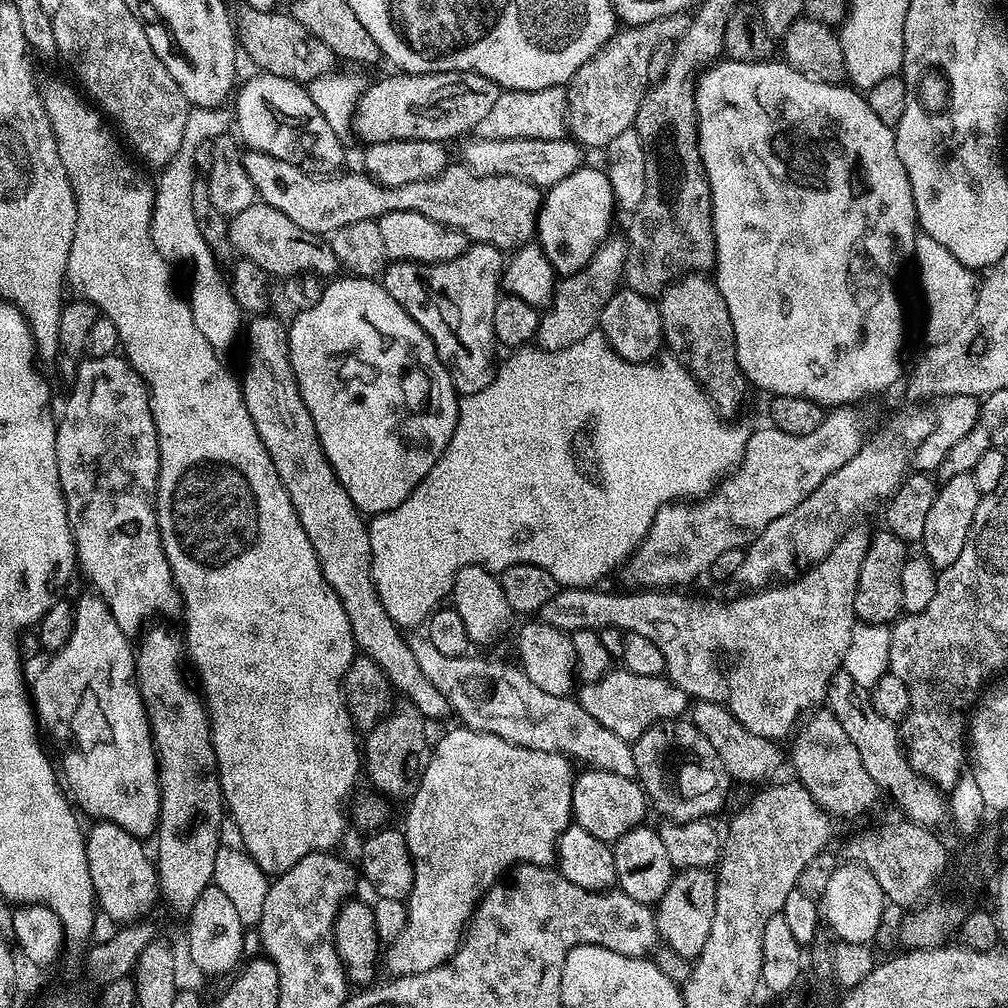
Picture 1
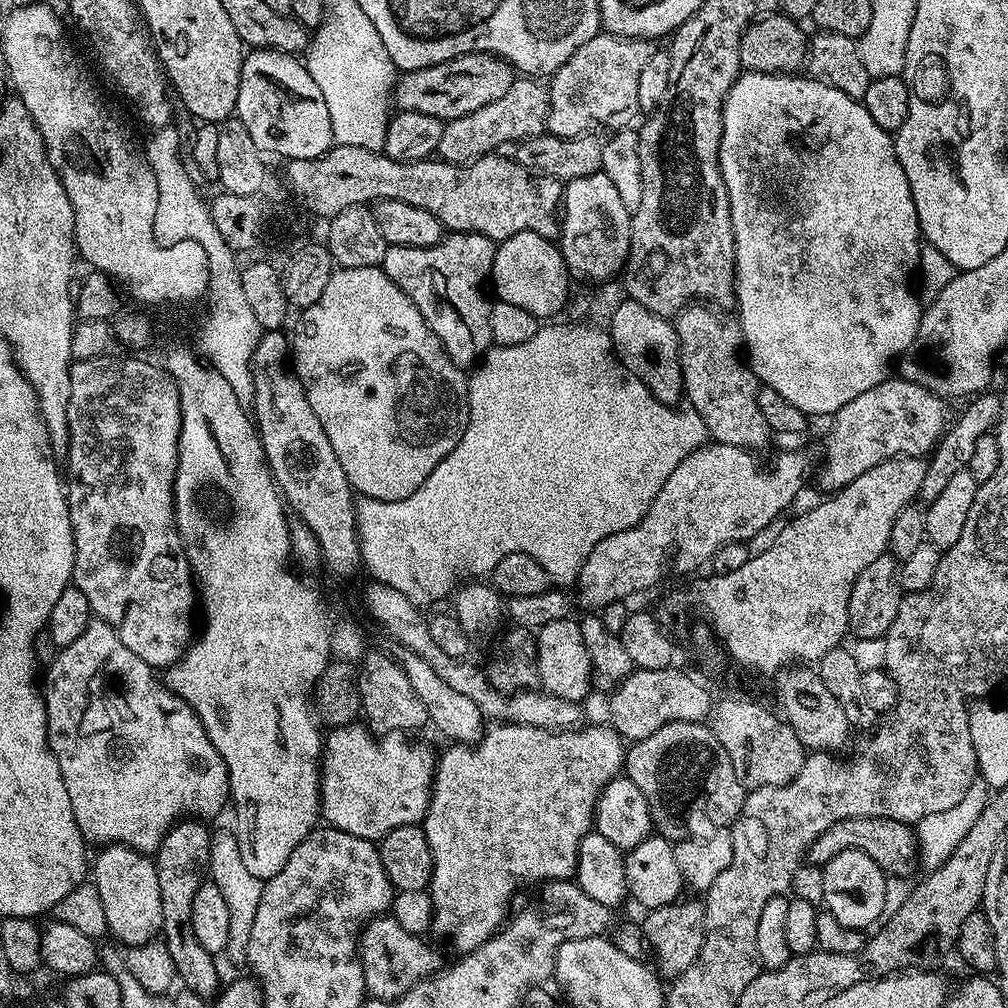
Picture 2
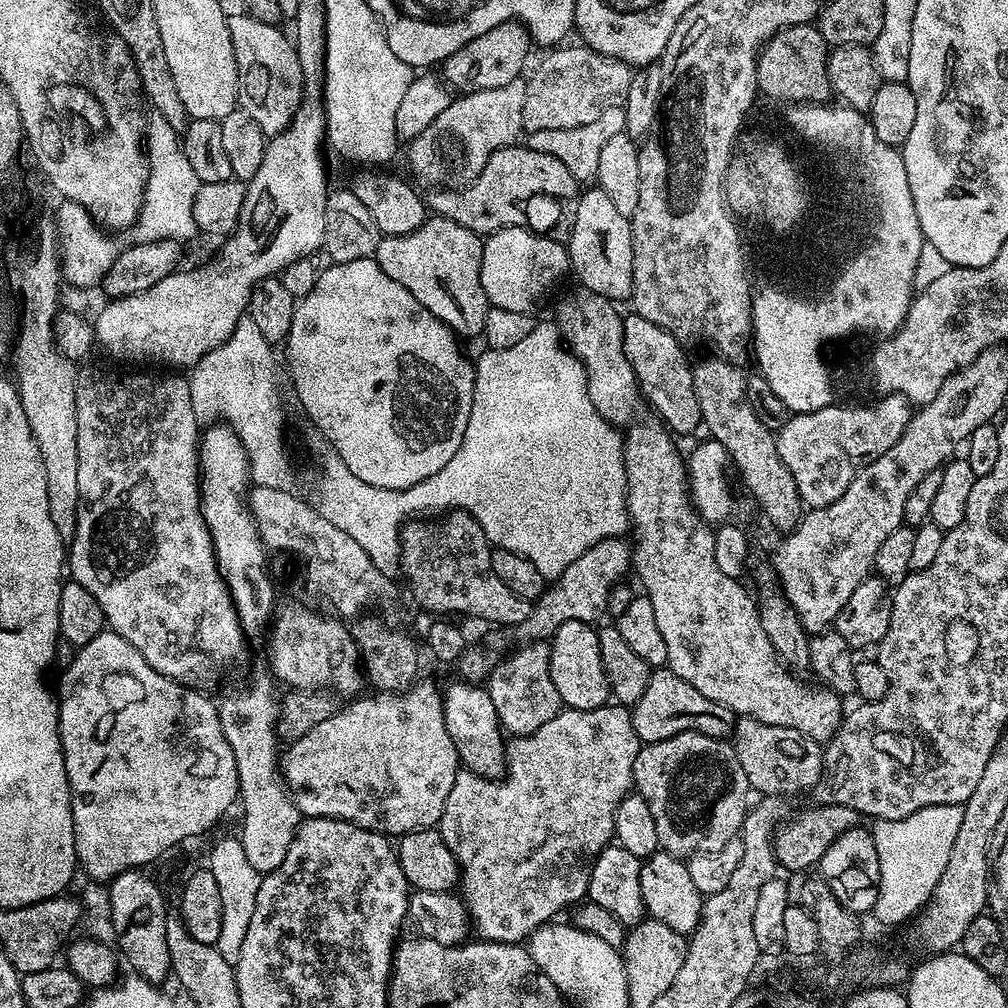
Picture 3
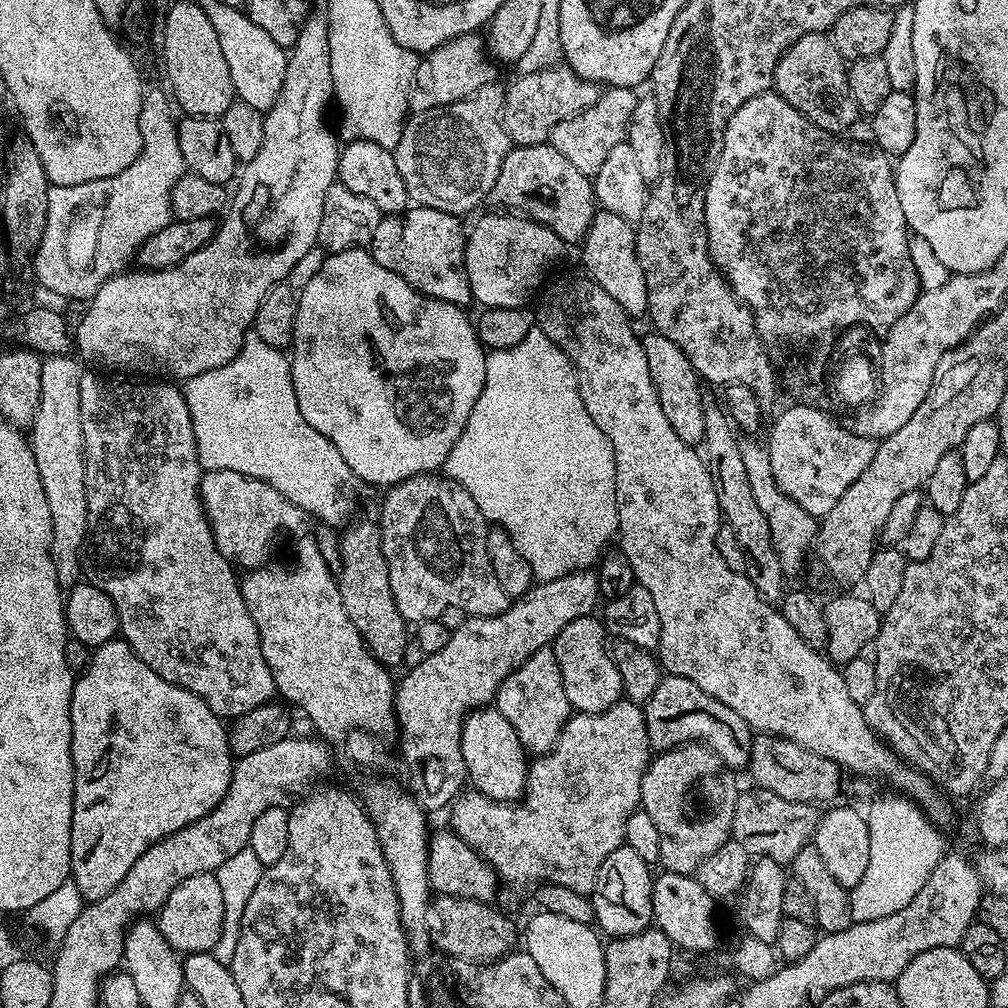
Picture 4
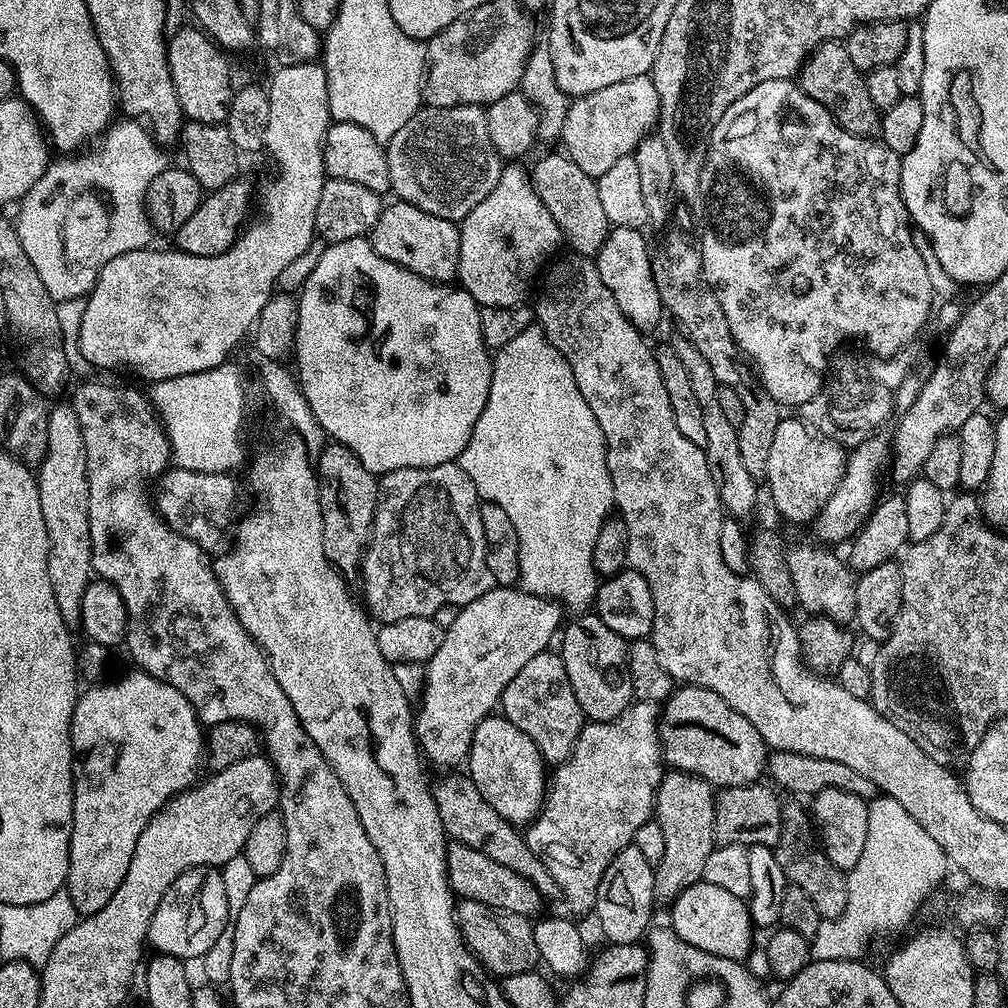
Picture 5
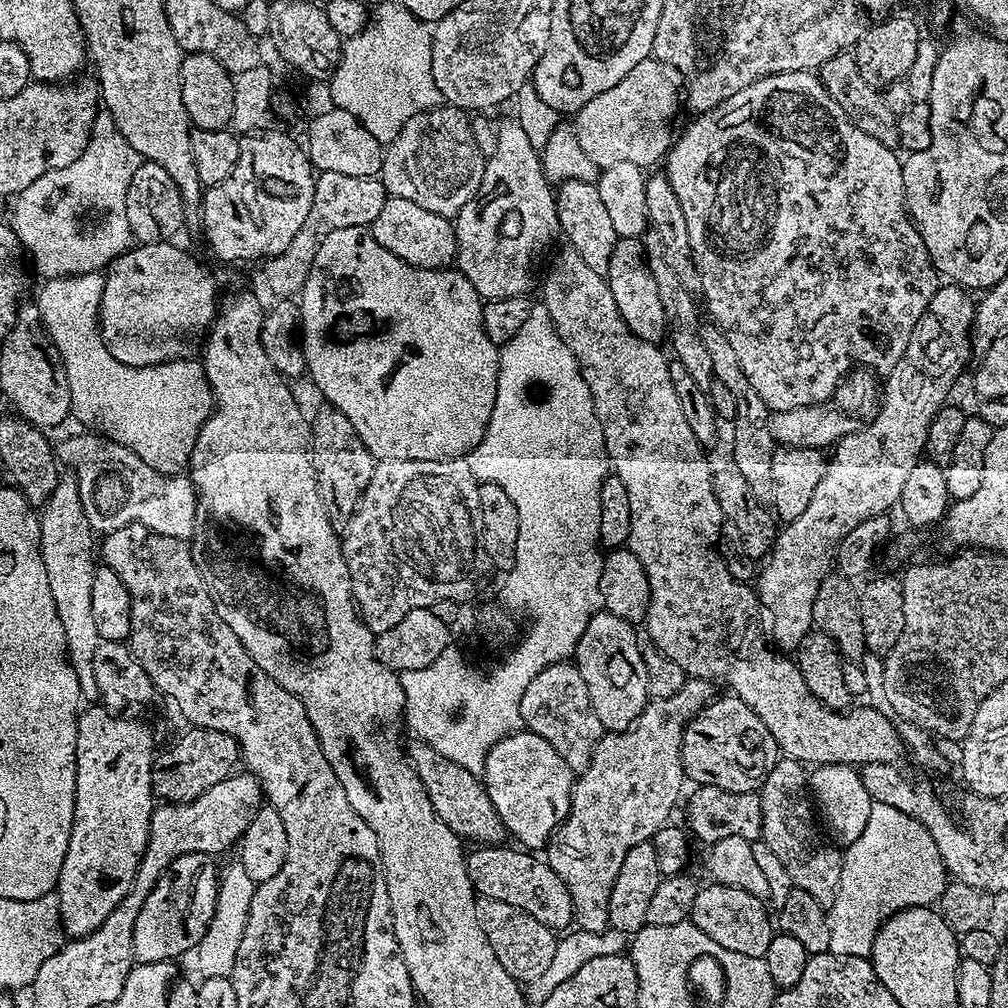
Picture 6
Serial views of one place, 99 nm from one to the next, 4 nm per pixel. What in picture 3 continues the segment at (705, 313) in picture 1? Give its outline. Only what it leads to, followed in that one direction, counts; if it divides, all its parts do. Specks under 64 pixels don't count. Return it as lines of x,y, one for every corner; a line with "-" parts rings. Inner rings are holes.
708,354
705,360
696,360
692,369
694,394
698,394
698,406
707,435
717,440
728,451
729,461
740,471
744,488
756,499
764,516
780,531
787,534
800,523
802,501
798,486
794,486
794,474
786,470
782,454
778,454
776,432
762,426
762,418
754,414
746,398
746,372
739,364
722,356

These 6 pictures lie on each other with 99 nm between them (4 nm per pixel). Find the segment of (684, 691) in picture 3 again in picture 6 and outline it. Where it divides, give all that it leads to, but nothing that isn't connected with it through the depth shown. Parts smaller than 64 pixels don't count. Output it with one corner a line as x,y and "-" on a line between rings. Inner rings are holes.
731,694
717,695
687,724
680,753
684,775
693,785
718,786
731,792
756,792
778,759
776,739
766,730
766,722
742,698

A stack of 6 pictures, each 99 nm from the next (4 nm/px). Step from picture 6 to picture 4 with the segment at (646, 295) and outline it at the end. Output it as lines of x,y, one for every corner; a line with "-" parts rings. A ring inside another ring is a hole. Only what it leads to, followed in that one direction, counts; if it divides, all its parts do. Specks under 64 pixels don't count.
597,211
592,220
592,229
584,235
583,248
583,271
600,283
606,294
610,294
610,298
614,298
614,302
622,306
629,318
643,317
648,311
646,278
636,253
636,230
629,220
618,218
618,214

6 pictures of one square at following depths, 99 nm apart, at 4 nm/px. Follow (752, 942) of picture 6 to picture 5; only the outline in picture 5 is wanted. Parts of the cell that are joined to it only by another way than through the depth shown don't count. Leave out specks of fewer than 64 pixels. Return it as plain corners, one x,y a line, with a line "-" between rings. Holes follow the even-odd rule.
701,880
700,883
682,890
682,894
678,894
678,898
672,901
670,911
672,931
684,942
690,942
690,946
718,958
747,961
747,956
752,952
754,925
747,903
742,898

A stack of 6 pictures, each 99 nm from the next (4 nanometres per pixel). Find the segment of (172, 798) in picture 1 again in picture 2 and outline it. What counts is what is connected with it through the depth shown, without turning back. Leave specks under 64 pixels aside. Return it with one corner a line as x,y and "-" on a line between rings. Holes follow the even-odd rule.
184,818
173,824
156,849
154,859
158,870
158,890
162,894
162,941
173,959
179,983
184,983
181,985
187,991
208,998
221,984
216,964
212,961
215,960
213,953
207,952
194,934
194,898
209,875
213,835
204,824
207,823
196,818

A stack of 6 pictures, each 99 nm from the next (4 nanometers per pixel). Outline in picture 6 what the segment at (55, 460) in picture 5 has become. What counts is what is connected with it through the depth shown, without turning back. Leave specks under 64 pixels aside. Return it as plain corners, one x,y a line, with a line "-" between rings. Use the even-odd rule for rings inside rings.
61,475
58,486
54,486
54,494
50,494
42,506
39,518
42,562
46,566
46,579
50,581
50,594
54,598
58,618
66,634
68,660
72,663
74,674
78,674
81,697
85,701
96,702
100,699
100,691
98,682
94,682
94,650
98,650
101,638
94,622
90,593
94,586
94,570
98,566
98,540
80,501
79,483
71,475

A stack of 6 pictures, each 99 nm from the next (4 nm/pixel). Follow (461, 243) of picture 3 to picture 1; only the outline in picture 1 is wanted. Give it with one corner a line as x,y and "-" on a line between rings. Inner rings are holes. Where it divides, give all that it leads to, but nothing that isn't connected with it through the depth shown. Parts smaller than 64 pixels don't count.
472,242
461,256
450,262
419,264
393,260
382,273
382,283
390,298
394,298
434,342
438,358
448,367
460,396
478,394
493,378
498,351
494,306
502,295
505,263
505,253
495,244

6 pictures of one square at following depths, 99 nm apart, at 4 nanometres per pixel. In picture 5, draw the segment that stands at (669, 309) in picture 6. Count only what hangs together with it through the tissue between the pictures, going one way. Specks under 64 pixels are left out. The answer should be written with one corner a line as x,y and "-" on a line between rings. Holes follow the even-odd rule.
683,338
671,341
672,349
682,358
686,370
690,373
690,386
698,398
698,406
702,406
702,419
705,420
706,442
704,453
706,462
710,466
710,478
714,478
714,486
720,495
720,503
729,517
741,522
747,521
747,516
756,508
756,488
758,481
752,477
750,470
746,470
742,462
742,453
738,450
738,434
734,422
728,421
726,414
722,411
722,405
718,402
718,390
720,383
716,380
714,370
710,370
710,362
698,354
698,350
689,340

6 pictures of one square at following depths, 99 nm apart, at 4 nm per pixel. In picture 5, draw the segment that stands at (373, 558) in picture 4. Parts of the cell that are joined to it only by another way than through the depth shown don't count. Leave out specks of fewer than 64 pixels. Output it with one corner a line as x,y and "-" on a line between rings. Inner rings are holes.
328,442
319,449
314,467
320,481
320,505
324,523
324,549
333,568
345,578
361,571
364,553
372,538
372,523
380,493
377,473
366,470
345,444

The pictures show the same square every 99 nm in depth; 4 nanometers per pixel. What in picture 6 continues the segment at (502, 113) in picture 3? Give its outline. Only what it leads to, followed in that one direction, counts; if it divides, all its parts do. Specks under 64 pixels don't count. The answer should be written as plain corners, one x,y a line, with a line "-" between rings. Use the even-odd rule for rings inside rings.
437,106
427,108
422,114
414,114
406,126
387,145
382,162
379,180
384,184
389,196
407,198
410,202
430,210
430,214
455,218
462,206
476,197
484,173
485,156
478,150
478,142
474,142
472,121
469,113
462,108

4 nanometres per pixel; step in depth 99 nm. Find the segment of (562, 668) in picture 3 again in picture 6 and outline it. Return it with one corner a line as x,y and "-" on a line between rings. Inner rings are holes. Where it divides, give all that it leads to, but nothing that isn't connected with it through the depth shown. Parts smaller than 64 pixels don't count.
601,610
590,618
582,638
576,643
576,669
586,682
598,722
602,722
608,732
624,732
643,714
649,701
642,643
632,628
635,627
629,621

